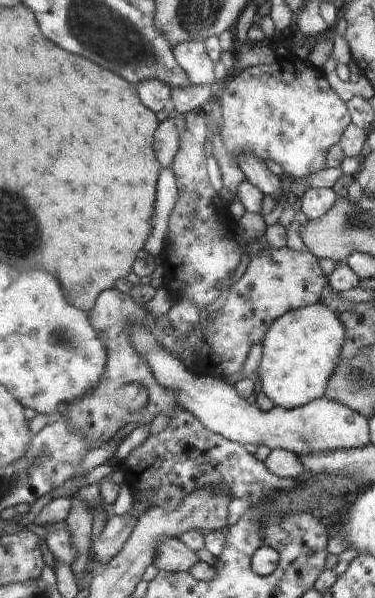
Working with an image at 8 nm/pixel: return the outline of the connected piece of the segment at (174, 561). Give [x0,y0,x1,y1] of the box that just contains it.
[154,536,199,572]

